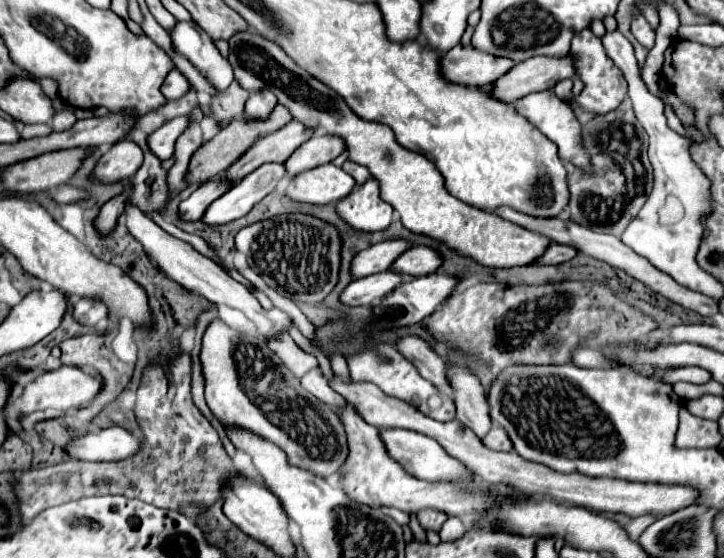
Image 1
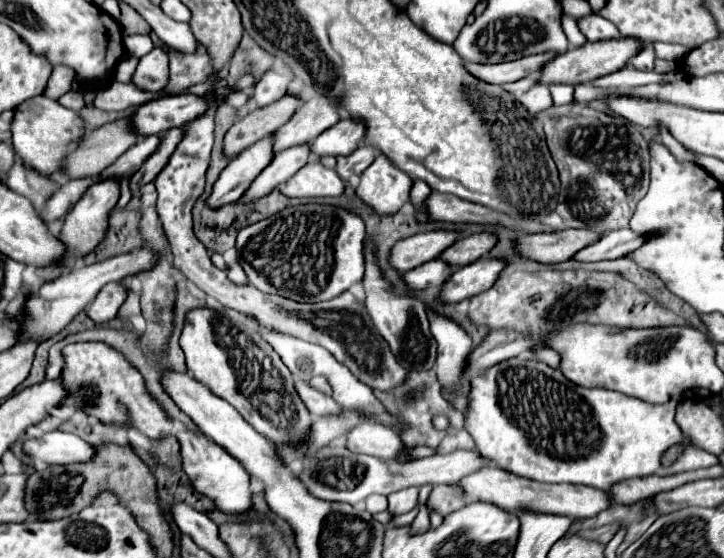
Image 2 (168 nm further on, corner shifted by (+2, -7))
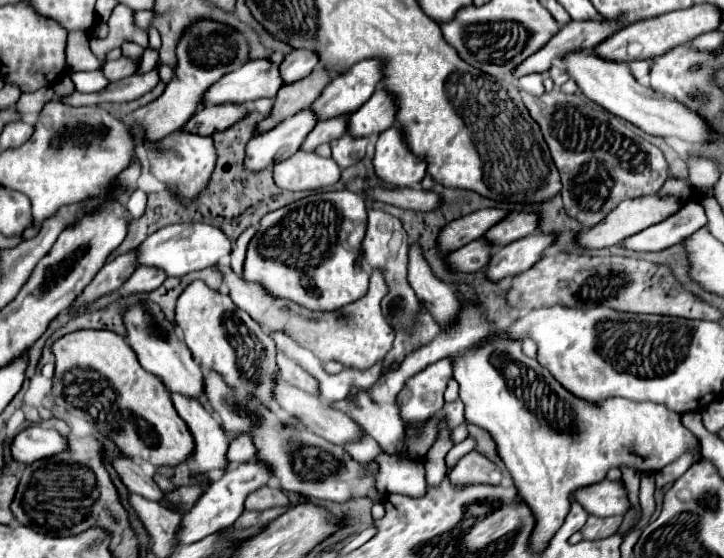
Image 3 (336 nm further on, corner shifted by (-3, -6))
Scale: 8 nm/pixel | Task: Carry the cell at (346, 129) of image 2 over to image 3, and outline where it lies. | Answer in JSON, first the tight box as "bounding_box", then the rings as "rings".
{"bounding_box":[348,87,396,137],"rings":[[[384,87],[366,101],[354,115],[348,119],[348,133],[358,137],[368,137],[372,133],[380,133],[390,129],[396,123],[396,99]]]}

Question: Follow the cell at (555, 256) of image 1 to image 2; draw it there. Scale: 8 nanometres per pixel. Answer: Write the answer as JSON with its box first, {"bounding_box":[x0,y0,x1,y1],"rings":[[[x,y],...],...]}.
{"bounding_box":[573,228,641,262],"rings":[[[629,228],[609,232],[609,234],[601,236],[597,242],[581,248],[573,256],[573,260],[577,260],[577,262],[597,262],[597,260],[621,258],[627,252],[631,252],[633,248],[637,248],[639,242],[641,242],[641,238],[635,232],[631,232]]]}

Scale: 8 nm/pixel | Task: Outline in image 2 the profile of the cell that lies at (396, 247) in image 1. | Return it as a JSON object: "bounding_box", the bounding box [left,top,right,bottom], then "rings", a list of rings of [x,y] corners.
{"bounding_box":[389,232,457,272],"rings":[[[423,232],[405,240],[395,242],[389,252],[389,266],[399,272],[413,270],[441,254],[449,244],[457,240],[457,232]]]}

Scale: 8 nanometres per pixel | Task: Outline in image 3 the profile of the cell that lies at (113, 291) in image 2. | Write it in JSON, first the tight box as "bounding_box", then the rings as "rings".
{"bounding_box":[124,267,168,293],"rings":[[[140,267],[140,269],[124,283],[124,289],[128,293],[150,293],[150,291],[158,289],[164,283],[164,279],[168,277],[158,267]]]}

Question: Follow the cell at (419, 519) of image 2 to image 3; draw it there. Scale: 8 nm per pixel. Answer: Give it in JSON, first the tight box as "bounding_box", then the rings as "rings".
{"bounding_box":[372,453,426,497],"rings":[[[386,453],[376,455],[372,461],[378,463],[378,471],[374,475],[376,491],[400,493],[411,497],[422,497],[426,494],[422,463],[410,457],[390,457]]]}

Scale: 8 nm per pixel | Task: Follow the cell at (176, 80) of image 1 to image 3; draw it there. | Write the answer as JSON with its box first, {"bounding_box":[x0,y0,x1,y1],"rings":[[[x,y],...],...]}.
{"bounding_box":[60,69,160,105],"rings":[[[152,69],[150,73],[144,73],[144,75],[130,75],[126,79],[120,79],[120,81],[114,81],[110,83],[108,87],[104,87],[102,91],[98,93],[90,93],[90,95],[84,95],[84,93],[70,93],[66,97],[60,97],[62,103],[66,105],[100,105],[100,103],[106,103],[106,101],[132,101],[132,99],[138,99],[142,97],[144,93],[152,91],[156,87],[156,83],[160,81],[158,77],[158,71]]]}

